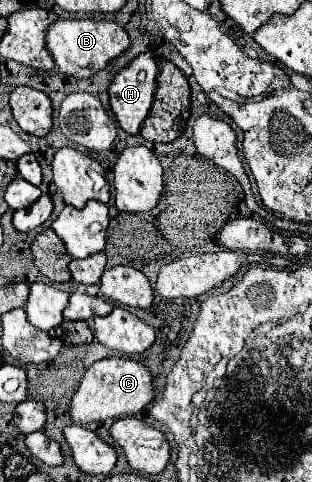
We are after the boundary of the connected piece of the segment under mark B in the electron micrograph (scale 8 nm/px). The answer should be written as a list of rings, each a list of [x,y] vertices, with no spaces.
[[[58,19],[46,31],[46,47],[56,63],[56,69],[64,75],[90,77],[96,71],[104,69],[110,59],[118,57],[130,45],[128,33],[114,21],[96,21],[96,19]]]

